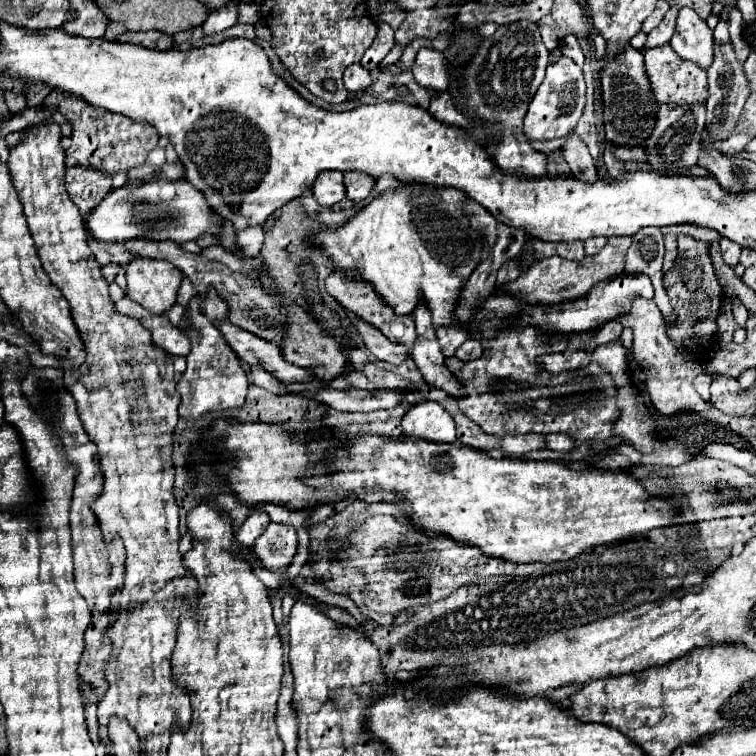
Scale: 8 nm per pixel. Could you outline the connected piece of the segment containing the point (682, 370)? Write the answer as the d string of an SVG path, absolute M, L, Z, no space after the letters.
M635 298L631 312L621 316L623 326L633 330L633 360L645 372L645 386L655 404L655 410L663 416L675 416L681 412L703 412L705 402L693 388L693 380L705 372L705 360L697 358L691 350L675 346L667 336L667 322L663 320L657 304L653 300Z

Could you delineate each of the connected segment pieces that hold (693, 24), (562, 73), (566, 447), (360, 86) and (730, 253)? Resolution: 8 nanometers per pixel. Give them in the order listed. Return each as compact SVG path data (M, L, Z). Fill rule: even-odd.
M681 8L677 28L671 38L671 48L683 58L709 68L713 62L713 32L693 8Z
M561 56L555 64L547 66L547 76L541 82L537 94L533 96L529 110L525 114L523 132L529 140L553 140L567 136L579 122L585 106L585 80L581 68L571 60Z
M547 434L547 444L549 444L551 450L565 452L565 454L575 448L575 442L565 434Z
M353 64L345 70L343 84L349 92L363 92L365 88L371 86L371 74L361 64Z
M721 238L721 254L727 266L735 268L739 264L739 254L741 254L741 246L735 242L729 242L727 238Z

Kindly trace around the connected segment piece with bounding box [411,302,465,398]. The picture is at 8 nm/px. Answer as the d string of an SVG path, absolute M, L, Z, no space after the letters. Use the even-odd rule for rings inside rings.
M423 302L413 312L413 318L417 324L417 342L413 346L411 358L423 374L423 380L433 388L441 388L453 398L465 398L465 390L461 390L461 384L457 384L457 378L453 378L453 374L445 366L445 356L439 350L439 342L431 322L431 312Z

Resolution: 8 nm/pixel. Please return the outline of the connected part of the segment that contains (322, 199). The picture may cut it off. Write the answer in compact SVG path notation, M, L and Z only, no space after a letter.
M325 172L319 174L313 184L313 196L321 206L333 206L345 198L345 184L341 172Z

